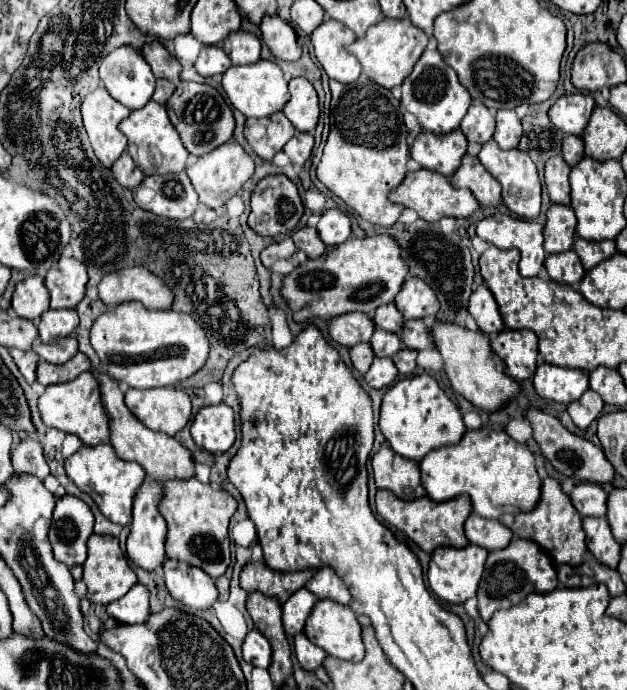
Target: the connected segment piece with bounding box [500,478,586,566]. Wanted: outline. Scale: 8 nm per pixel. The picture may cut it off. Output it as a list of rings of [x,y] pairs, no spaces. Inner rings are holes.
[[[546,478],[542,482],[542,496],[538,506],[532,512],[526,514],[504,514],[500,516],[500,522],[508,528],[512,528],[512,532],[518,538],[526,538],[526,540],[536,540],[536,544],[540,544],[548,556],[552,556],[552,560],[556,564],[582,564],[584,562],[584,554],[586,554],[586,534],[582,530],[582,518],[576,512],[570,496],[566,496],[560,488],[560,484],[554,478]]]

